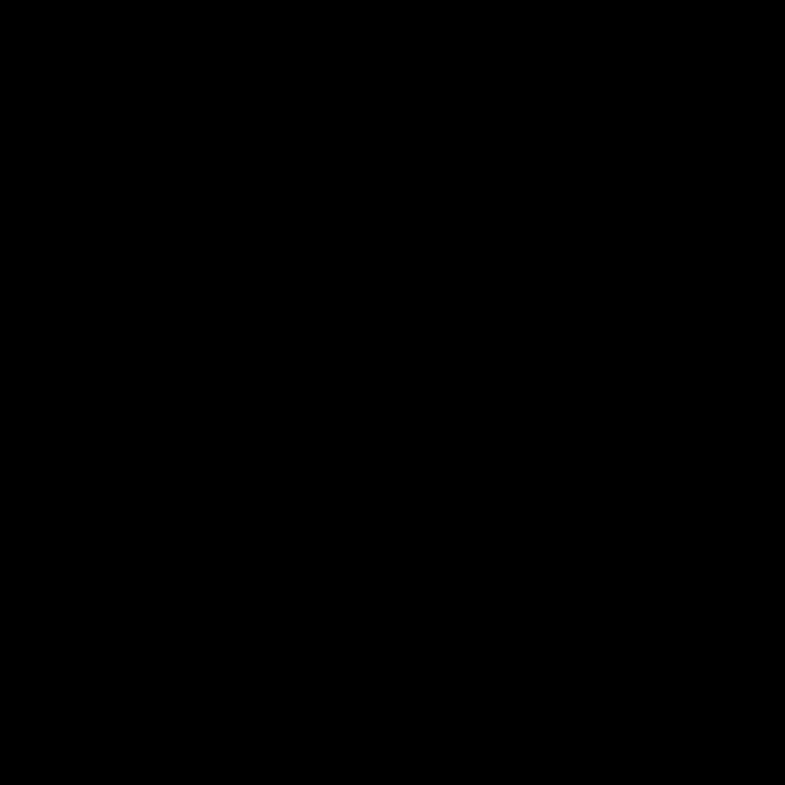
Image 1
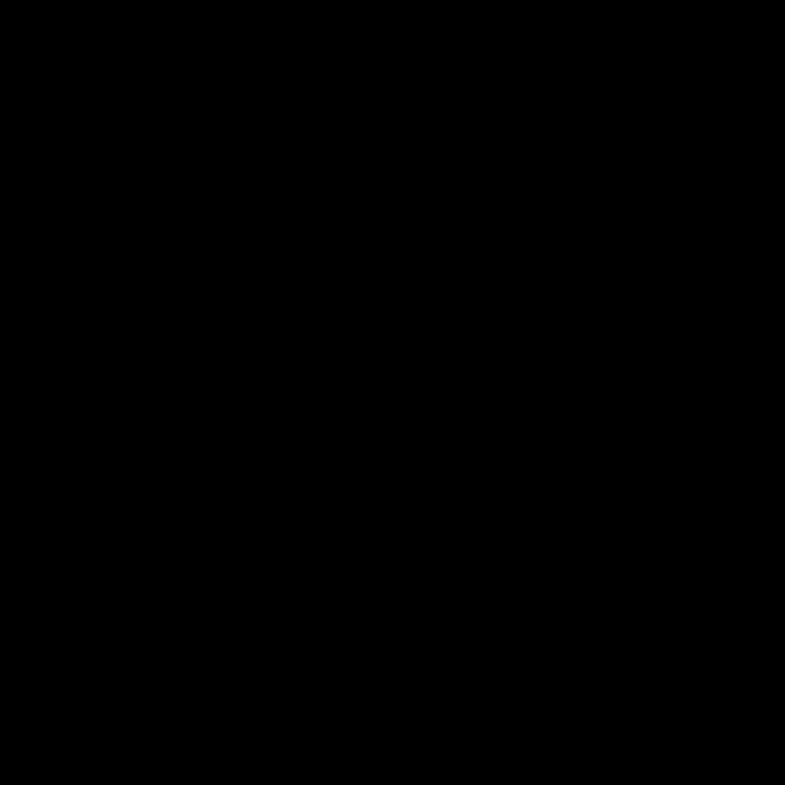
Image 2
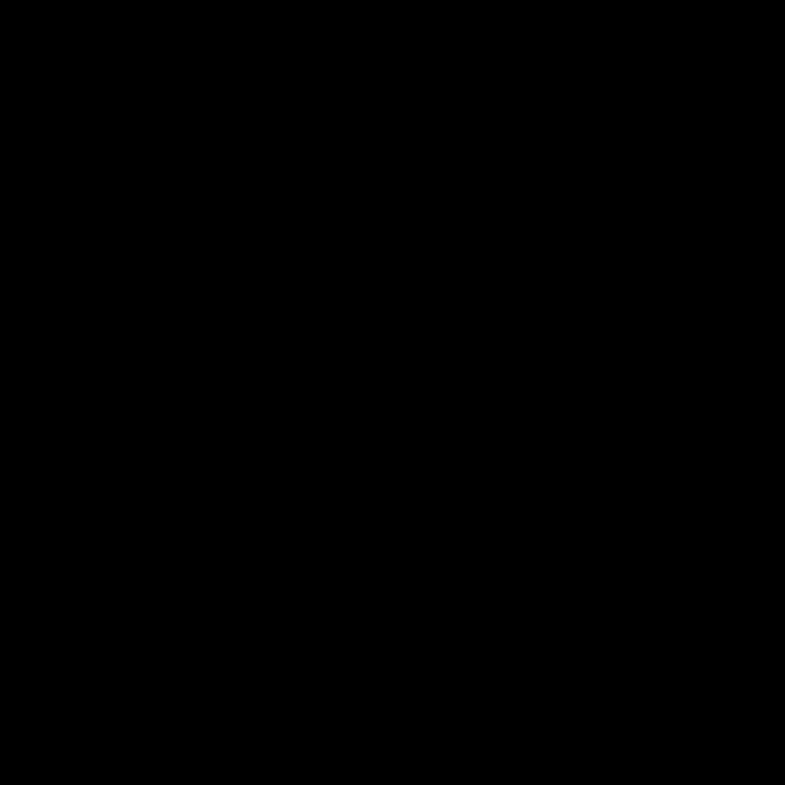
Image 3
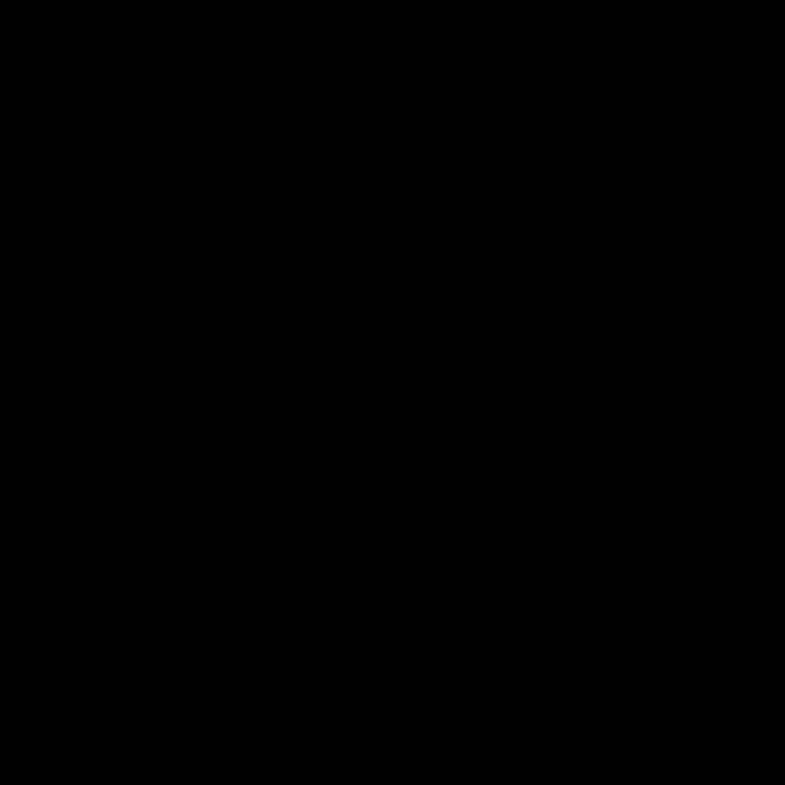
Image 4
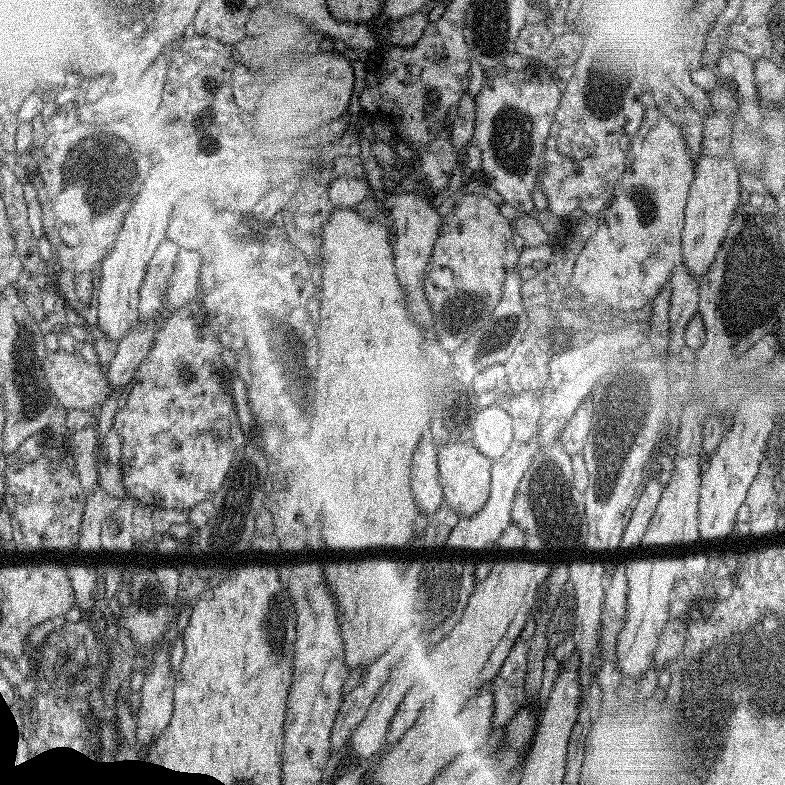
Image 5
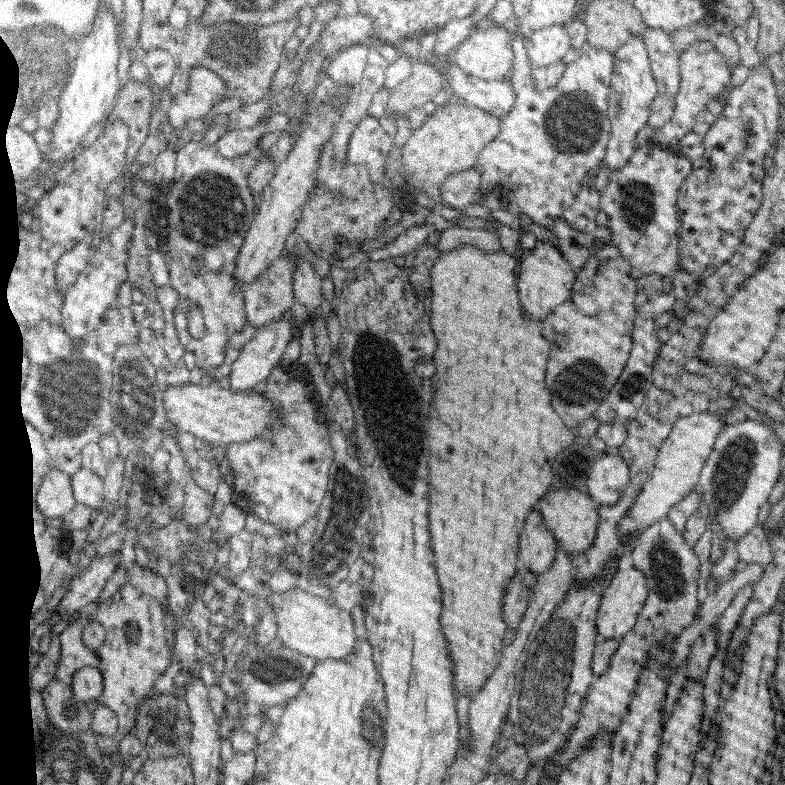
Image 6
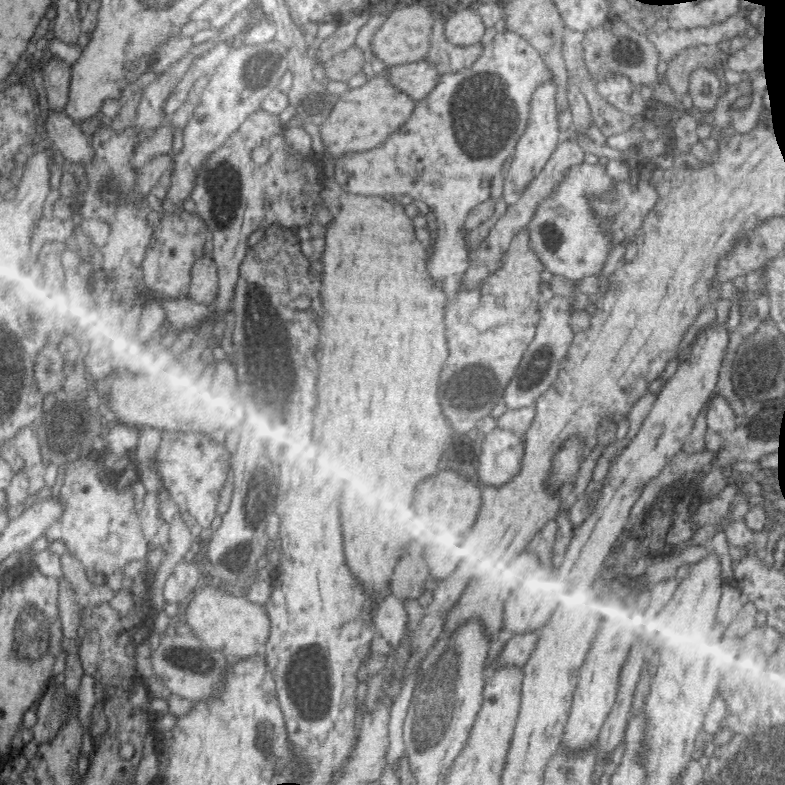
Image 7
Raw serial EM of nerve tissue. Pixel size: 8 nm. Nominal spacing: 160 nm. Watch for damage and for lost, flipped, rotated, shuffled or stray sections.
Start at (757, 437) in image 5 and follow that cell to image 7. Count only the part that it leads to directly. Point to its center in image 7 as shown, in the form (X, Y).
(686, 682)

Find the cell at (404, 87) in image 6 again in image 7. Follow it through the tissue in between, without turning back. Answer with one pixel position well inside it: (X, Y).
(340, 68)

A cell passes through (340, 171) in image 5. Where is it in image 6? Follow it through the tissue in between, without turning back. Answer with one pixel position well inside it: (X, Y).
(417, 263)

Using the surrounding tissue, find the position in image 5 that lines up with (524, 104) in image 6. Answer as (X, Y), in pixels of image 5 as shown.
(396, 39)

